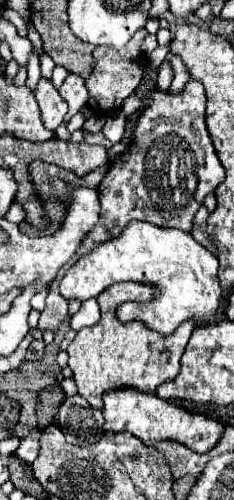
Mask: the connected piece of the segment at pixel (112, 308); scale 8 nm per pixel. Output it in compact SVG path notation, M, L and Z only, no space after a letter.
M136 282L112 284L98 296L98 304L102 310L100 322L90 328L78 330L76 338L68 346L68 356L70 356L68 366L74 372L78 394L84 396L90 402L90 406L100 408L102 394L108 390L134 386L142 392L154 392L162 382L168 382L178 374L180 356L190 340L192 330L196 328L192 320L182 322L174 334L162 336L160 332L154 332L152 328L140 322L120 324L116 316L116 308L120 304L124 302L146 304L148 300L154 300L154 296L158 296L158 288L148 284L136 284Z

